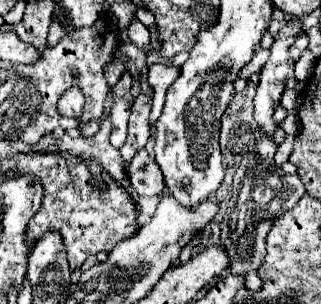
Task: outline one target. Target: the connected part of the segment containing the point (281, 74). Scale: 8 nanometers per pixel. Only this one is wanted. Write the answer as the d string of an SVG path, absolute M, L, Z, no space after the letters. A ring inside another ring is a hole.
M297 18L289 20L287 26L283 26L277 32L271 44L269 60L261 68L261 74L259 74L261 80L257 84L257 94L255 94L255 120L259 122L261 130L267 132L267 136L273 136L275 132L273 112L293 72L295 60L291 58L289 48L295 44L295 38L301 34L303 34L301 22Z

